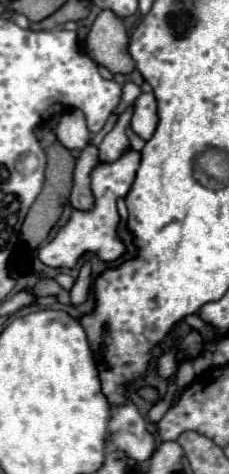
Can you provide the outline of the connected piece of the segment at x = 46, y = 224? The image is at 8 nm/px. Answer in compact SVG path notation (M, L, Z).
M40 125L40 127L36 129L36 137L40 139L40 143L42 143L42 147L44 147L44 151L46 151L48 167L46 167L46 183L44 183L44 189L42 189L42 193L38 195L38 199L34 201L34 205L30 207L30 211L28 211L28 215L26 215L26 221L24 221L24 225L22 225L22 239L24 239L32 249L40 247L40 245L48 239L52 227L54 227L56 221L60 219L62 209L64 209L64 205L68 203L68 197L70 197L70 191L72 191L74 165L76 165L76 159L72 157L72 153L70 153L66 147L62 147L62 143L58 143L58 137L54 135L54 131L52 131L48 125Z

